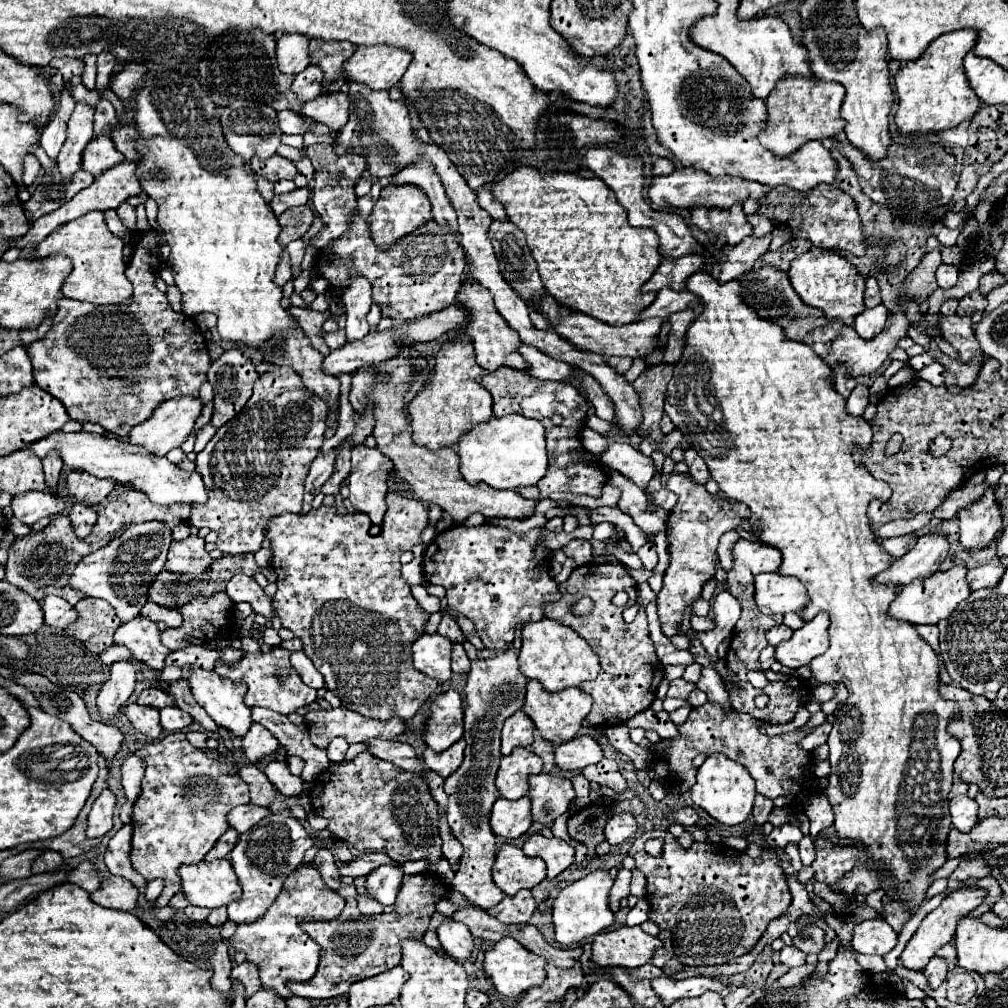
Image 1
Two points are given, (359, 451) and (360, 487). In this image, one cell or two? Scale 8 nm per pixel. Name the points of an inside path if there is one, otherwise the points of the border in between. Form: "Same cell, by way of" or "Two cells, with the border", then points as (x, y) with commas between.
Same cell, by way of (371, 456)

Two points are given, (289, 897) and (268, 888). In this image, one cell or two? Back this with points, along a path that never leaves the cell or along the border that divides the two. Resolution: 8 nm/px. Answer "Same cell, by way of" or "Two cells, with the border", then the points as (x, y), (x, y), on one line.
Two cells, with the border (238, 925), (260, 919), (260, 916), (266, 913), (266, 910), (270, 908), (274, 900), (280, 895), (284, 880), (303, 865)

